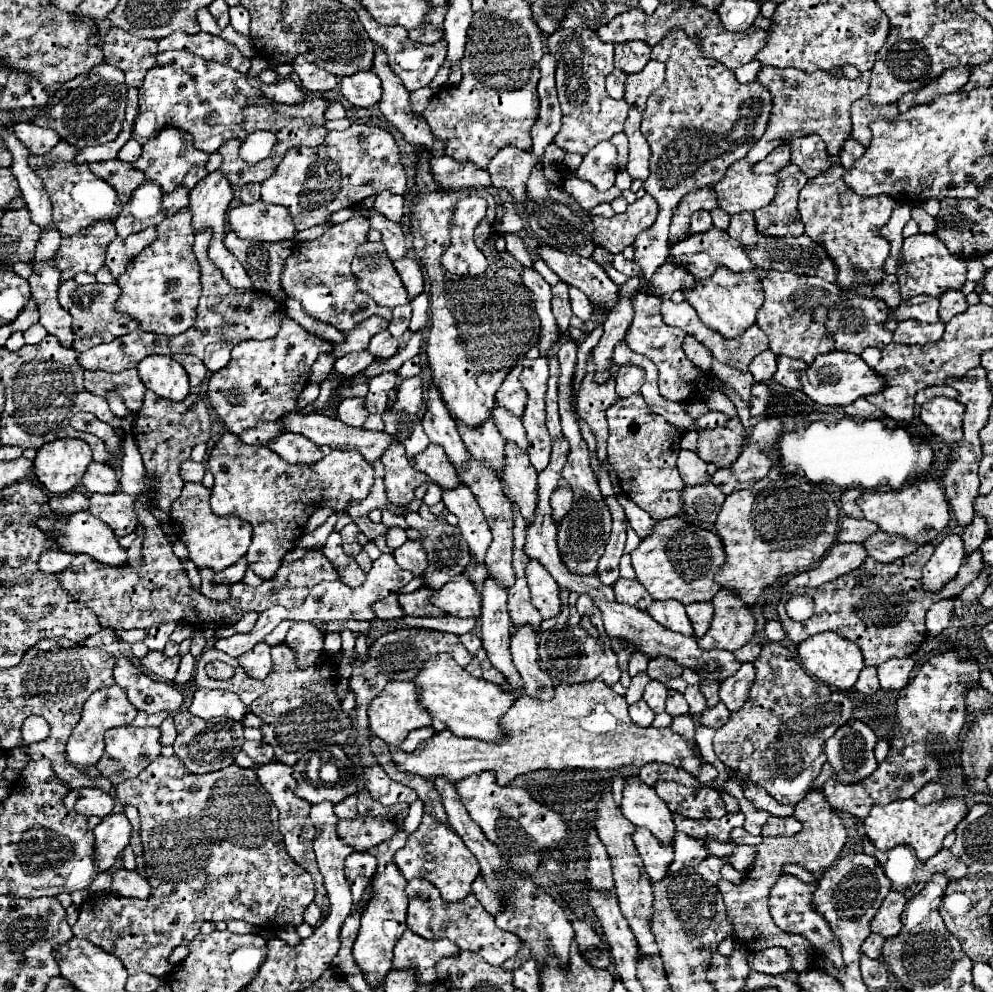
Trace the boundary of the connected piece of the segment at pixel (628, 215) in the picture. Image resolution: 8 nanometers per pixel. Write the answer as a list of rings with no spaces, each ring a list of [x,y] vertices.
[[[645,194],[643,198],[629,204],[625,214],[615,214],[613,218],[593,216],[595,244],[607,248],[611,254],[623,252],[633,244],[639,232],[647,230],[657,218],[657,202],[653,196]]]

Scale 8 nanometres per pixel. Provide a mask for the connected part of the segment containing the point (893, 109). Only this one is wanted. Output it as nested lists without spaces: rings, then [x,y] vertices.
[[[863,96],[851,108],[851,118],[853,118],[853,132],[851,134],[855,138],[859,138],[859,142],[863,142],[863,146],[869,146],[869,142],[871,142],[869,122],[875,118],[893,118],[895,114],[899,114],[897,104],[879,106],[879,104],[871,102],[869,96]]]

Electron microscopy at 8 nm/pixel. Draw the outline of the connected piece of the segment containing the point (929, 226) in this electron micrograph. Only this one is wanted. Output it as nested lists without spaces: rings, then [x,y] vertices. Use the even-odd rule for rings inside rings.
[[[913,206],[911,214],[913,214],[913,220],[919,224],[919,230],[923,234],[935,234],[937,226],[935,226],[935,218],[933,216],[929,216],[921,206]]]

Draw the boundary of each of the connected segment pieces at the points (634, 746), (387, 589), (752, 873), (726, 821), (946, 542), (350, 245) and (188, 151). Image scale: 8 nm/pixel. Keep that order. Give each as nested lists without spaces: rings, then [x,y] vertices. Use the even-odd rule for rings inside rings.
[[[595,678],[591,682],[579,682],[579,684],[567,684],[561,682],[555,686],[555,698],[551,702],[539,702],[535,698],[529,698],[527,694],[519,694],[517,700],[511,704],[511,708],[503,714],[499,720],[505,738],[497,742],[483,742],[477,738],[459,738],[451,734],[449,730],[441,730],[433,734],[429,740],[421,742],[413,752],[403,752],[397,746],[389,746],[391,760],[395,762],[399,772],[415,774],[425,780],[437,780],[445,778],[449,782],[463,780],[471,774],[481,774],[485,770],[495,774],[495,780],[499,786],[507,786],[513,778],[525,772],[533,770],[563,770],[563,768],[597,768],[597,770],[609,770],[609,768],[621,768],[621,766],[645,766],[649,762],[665,762],[673,764],[677,768],[687,770],[689,774],[699,774],[701,770],[701,756],[695,754],[695,750],[687,744],[685,738],[675,734],[671,728],[639,728],[631,722],[627,714],[627,702],[623,696],[615,694],[611,686],[603,684],[601,678]]]
[[[381,554],[375,562],[373,562],[373,568],[369,570],[365,582],[359,586],[359,588],[349,588],[345,586],[343,582],[339,580],[333,580],[333,582],[319,582],[305,598],[303,606],[299,608],[293,608],[293,610],[287,610],[283,606],[273,606],[265,612],[259,614],[259,620],[255,624],[255,628],[249,632],[249,634],[233,634],[229,638],[219,638],[215,642],[215,648],[233,656],[233,658],[239,658],[241,654],[249,652],[257,642],[261,642],[281,620],[307,620],[307,622],[329,622],[329,620],[373,620],[375,618],[375,612],[371,610],[371,604],[373,602],[379,602],[383,598],[387,598],[389,594],[397,594],[409,580],[413,578],[411,572],[399,568],[399,564],[395,562],[393,556],[389,554]]]
[[[811,788],[805,794],[805,798],[795,806],[793,816],[803,824],[801,832],[795,834],[793,838],[763,838],[763,842],[757,846],[755,866],[747,872],[747,876],[743,878],[743,884],[735,886],[727,880],[719,880],[719,892],[723,894],[727,914],[729,914],[731,922],[735,924],[735,936],[741,938],[739,946],[745,952],[747,950],[757,952],[757,950],[765,950],[771,946],[781,946],[793,958],[791,970],[803,972],[809,966],[811,944],[803,936],[787,934],[775,926],[773,918],[769,916],[769,906],[767,906],[769,890],[775,884],[775,878],[779,878],[779,874],[783,872],[783,864],[789,864],[789,862],[799,864],[809,872],[819,872],[819,870],[823,872],[823,868],[829,868],[831,864],[835,864],[839,852],[845,846],[847,830],[845,830],[839,814],[825,800],[823,792],[819,792],[819,788]]]
[[[741,812],[725,814],[719,820],[691,820],[691,818],[673,814],[673,822],[675,822],[677,832],[681,830],[693,838],[705,840],[711,854],[719,858],[727,858],[735,850],[735,844],[727,842],[729,832],[735,826],[743,826],[743,814]]]
[[[949,534],[935,548],[929,562],[923,566],[921,586],[929,592],[939,592],[941,586],[957,578],[963,560],[963,540],[957,534]]]
[[[355,214],[355,218],[351,218],[349,222],[331,226],[323,236],[315,240],[297,242],[283,266],[281,288],[285,290],[285,294],[289,298],[299,300],[303,310],[311,318],[327,322],[341,332],[351,330],[353,326],[357,326],[359,322],[373,314],[379,314],[387,320],[391,318],[391,310],[375,306],[375,300],[359,292],[355,276],[351,272],[351,260],[355,256],[357,246],[367,242],[367,230],[369,220],[363,214]]]
[[[167,128],[161,130],[159,136],[151,138],[151,142],[143,144],[143,152],[139,156],[137,162],[133,162],[131,166],[135,170],[141,170],[147,178],[147,182],[155,182],[163,188],[163,192],[173,192],[185,178],[187,170],[193,166],[205,166],[207,164],[209,154],[203,154],[201,150],[195,150],[195,146],[191,146],[191,134],[183,134],[181,130],[175,128]]]

